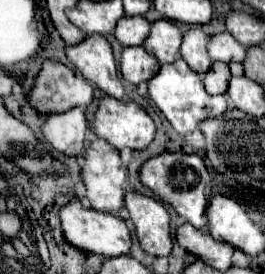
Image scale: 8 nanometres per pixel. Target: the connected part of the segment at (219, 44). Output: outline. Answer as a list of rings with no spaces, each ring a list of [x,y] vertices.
[[[223,31],[219,35],[213,35],[209,39],[209,45],[207,45],[209,57],[213,61],[223,61],[223,63],[243,61],[245,59],[245,51],[247,51],[247,47],[243,47],[241,43],[237,43],[233,39],[233,35],[229,35],[227,31]]]

